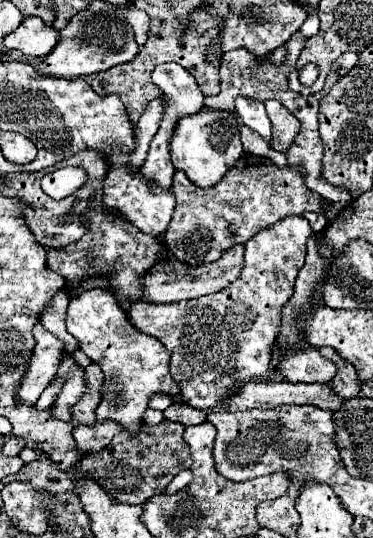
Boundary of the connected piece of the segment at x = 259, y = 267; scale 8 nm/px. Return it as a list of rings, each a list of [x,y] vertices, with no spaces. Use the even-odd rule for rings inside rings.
[[[287,215],[247,241],[245,267],[239,279],[219,293],[169,305],[131,303],[127,309],[131,323],[159,339],[169,351],[171,377],[179,383],[187,405],[211,411],[225,403],[241,385],[265,375],[271,347],[277,339],[281,307],[291,297],[295,277],[305,261],[305,241],[311,233],[305,217]]]

